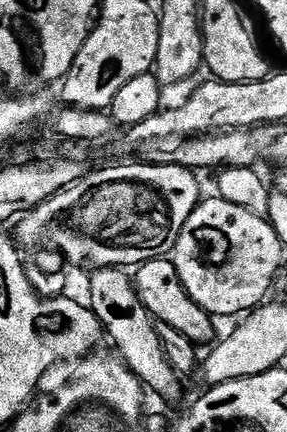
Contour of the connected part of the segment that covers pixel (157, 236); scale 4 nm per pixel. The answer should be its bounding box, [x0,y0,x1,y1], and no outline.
[16,162,199,268]

